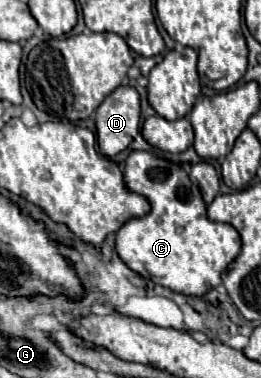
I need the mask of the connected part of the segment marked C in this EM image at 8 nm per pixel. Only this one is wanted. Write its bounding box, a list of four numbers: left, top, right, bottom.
[116,151,242,297]

